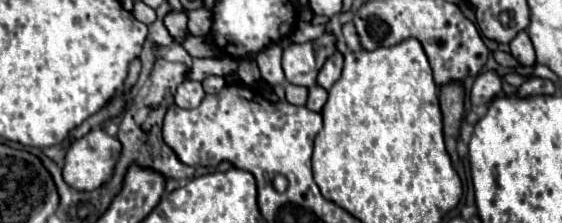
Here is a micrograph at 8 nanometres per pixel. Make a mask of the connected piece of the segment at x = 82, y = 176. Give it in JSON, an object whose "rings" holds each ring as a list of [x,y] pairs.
{"rings":[[[96,128],[76,140],[62,168],[64,180],[76,190],[96,190],[114,174],[114,166],[120,158],[122,144],[116,136]]]}

